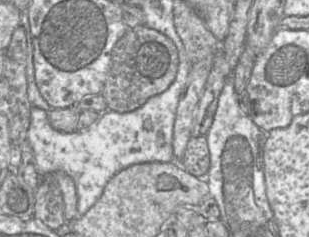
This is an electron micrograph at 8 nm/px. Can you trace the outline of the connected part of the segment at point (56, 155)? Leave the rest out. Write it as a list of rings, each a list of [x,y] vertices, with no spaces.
[[[177,35],[176,46],[178,51],[178,69],[172,84],[162,93],[150,97],[141,107],[126,113],[118,113],[107,109],[99,118],[85,129],[75,130],[70,133],[55,130],[49,123],[47,112],[38,107],[31,107],[30,125],[26,141],[34,153],[34,166],[41,179],[52,172],[62,171],[72,178],[77,192],[77,217],[83,216],[101,197],[108,181],[119,171],[133,164],[147,162],[172,162],[175,161],[172,138],[176,110],[181,91],[191,69],[184,45]]]

